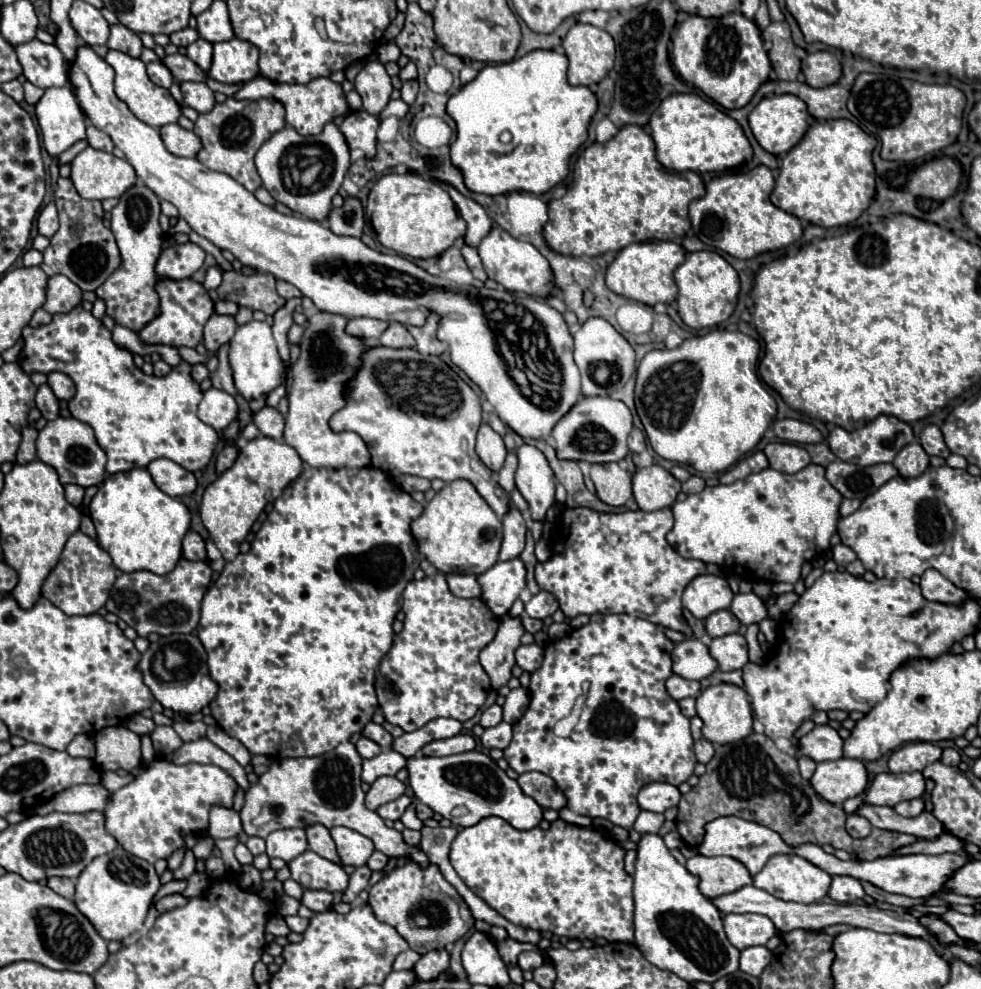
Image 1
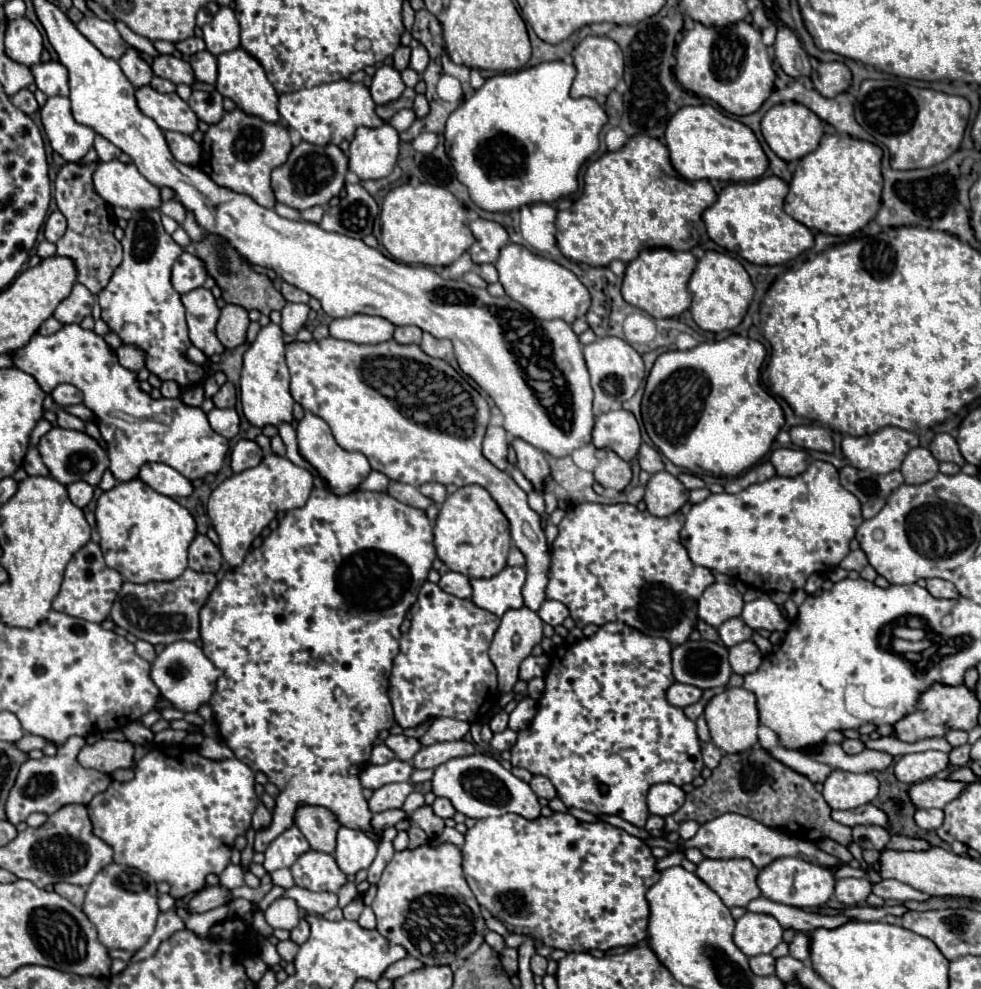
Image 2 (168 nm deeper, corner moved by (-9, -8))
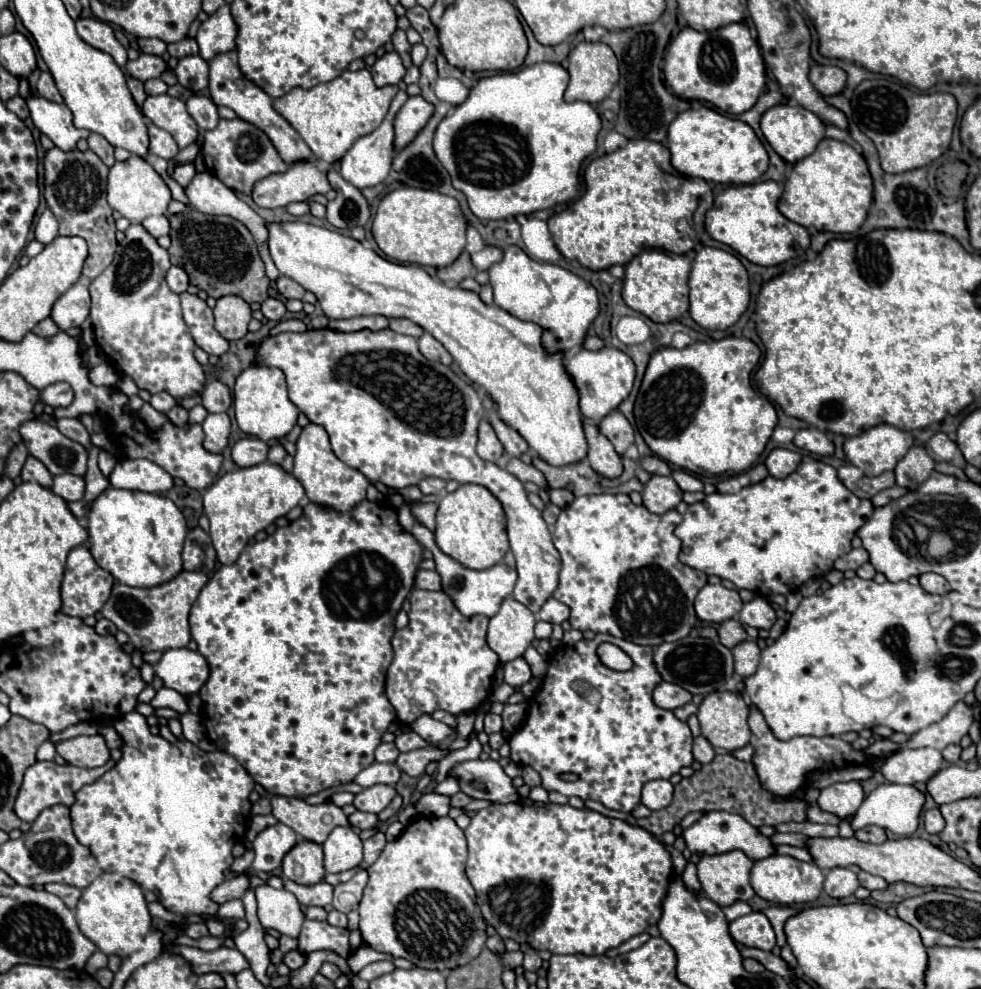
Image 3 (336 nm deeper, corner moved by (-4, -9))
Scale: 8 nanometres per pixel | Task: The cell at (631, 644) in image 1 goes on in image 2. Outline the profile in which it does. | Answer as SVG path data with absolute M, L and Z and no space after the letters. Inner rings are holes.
M605 623L593 637L559 647L544 676L545 689L531 729L519 731L517 743L511 747L511 765L551 779L567 807L593 815L619 815L643 829L649 817L645 799L651 785L675 783L683 787L703 771L695 723L685 717L681 707L673 707L665 699L665 691L675 683L669 667L671 649L673 645L667 639L641 635L625 623ZM601 785L607 787L607 793L601 793Z

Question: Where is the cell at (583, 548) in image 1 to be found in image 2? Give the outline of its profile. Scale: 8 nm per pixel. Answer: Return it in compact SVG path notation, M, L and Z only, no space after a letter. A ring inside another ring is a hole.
M571 505L559 523L559 535L551 547L549 583L545 587L547 599L561 601L581 629L589 623L605 625L609 621L623 621L645 635L667 637L673 645L685 643L695 629L695 619L685 611L697 607L697 597L715 577L707 567L695 565L679 543L683 523L685 515L681 511L669 517L655 517L649 511L639 511L635 505Z

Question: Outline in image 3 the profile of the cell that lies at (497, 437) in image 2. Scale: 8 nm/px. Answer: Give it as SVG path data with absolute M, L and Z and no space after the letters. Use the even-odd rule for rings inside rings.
M482 420L480 426L478 426L478 446L476 446L476 452L480 458L488 460L488 462L496 462L502 452L504 452L504 446L500 444L494 428L488 424L488 420Z

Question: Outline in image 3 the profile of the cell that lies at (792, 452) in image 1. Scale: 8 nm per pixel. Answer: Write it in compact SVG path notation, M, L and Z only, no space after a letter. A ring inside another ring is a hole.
M774 448L768 458L766 458L766 468L770 472L770 476L774 478L786 478L788 474L792 474L798 464L800 464L802 456L798 452L792 452L788 448Z

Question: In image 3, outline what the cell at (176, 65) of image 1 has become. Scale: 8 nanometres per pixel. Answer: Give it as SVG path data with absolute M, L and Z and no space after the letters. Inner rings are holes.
M140 54L136 60L128 60L128 64L124 66L126 74L146 82L150 78L160 78L164 70L168 70L166 62L160 56L150 56L150 54Z

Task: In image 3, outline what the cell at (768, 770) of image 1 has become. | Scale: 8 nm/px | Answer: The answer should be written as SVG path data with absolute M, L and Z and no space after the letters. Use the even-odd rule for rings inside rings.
M718 754L712 764L704 764L700 770L696 770L690 778L682 778L676 786L674 786L674 798L672 804L668 808L662 810L654 810L648 818L636 820L626 812L614 812L608 810L606 806L602 806L600 802L594 800L586 800L584 802L590 810L596 810L604 816L610 818L622 818L630 824L642 826L648 832L652 832L656 838L660 838L664 832L674 830L674 826L688 814L694 810L700 812L712 812L712 810L726 810L726 812L736 812L738 816L744 816L744 820L748 820L752 826L776 826L782 822L806 822L806 802L804 800L796 800L796 802L776 802L774 796L770 792L766 792L760 782L758 776L754 772L754 766L750 762L740 762L738 758L730 756L730 754Z

